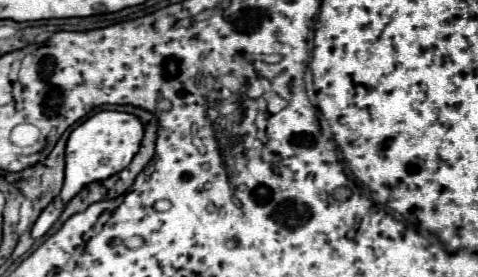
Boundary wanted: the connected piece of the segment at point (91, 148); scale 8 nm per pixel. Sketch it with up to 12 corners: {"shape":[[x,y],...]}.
{"shape":[[98,112],[66,144],[62,192],[32,228],[42,238],[84,186],[118,174],[144,128],[132,114]]}

